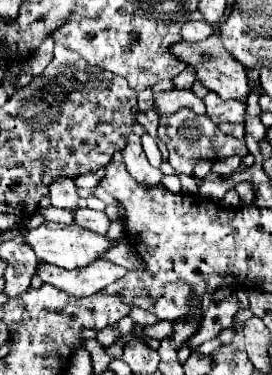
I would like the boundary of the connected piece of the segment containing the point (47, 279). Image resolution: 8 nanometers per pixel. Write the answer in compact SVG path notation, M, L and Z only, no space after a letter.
M98 259L84 269L72 269L72 271L60 269L60 267L48 265L48 263L38 265L38 275L44 283L50 283L76 297L94 295L94 293L102 291L106 285L124 277L126 273L128 273L128 269L114 265L110 261L104 261L104 259Z

